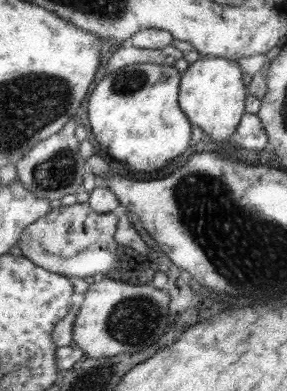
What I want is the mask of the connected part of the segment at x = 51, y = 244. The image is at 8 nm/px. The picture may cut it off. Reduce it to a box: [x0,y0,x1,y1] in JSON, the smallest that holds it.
[19,203,120,278]

